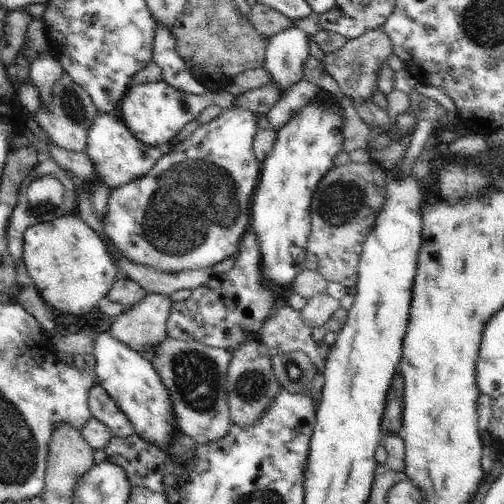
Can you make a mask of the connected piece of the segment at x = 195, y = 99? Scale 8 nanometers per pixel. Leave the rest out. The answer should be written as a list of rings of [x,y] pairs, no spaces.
[[[166,81],[131,85],[120,101],[118,114],[128,130],[144,144],[162,146],[168,143],[188,122],[197,119],[202,110],[211,104],[228,109],[234,104],[235,96],[226,87],[220,90],[208,90],[203,95],[190,94],[173,86]]]

